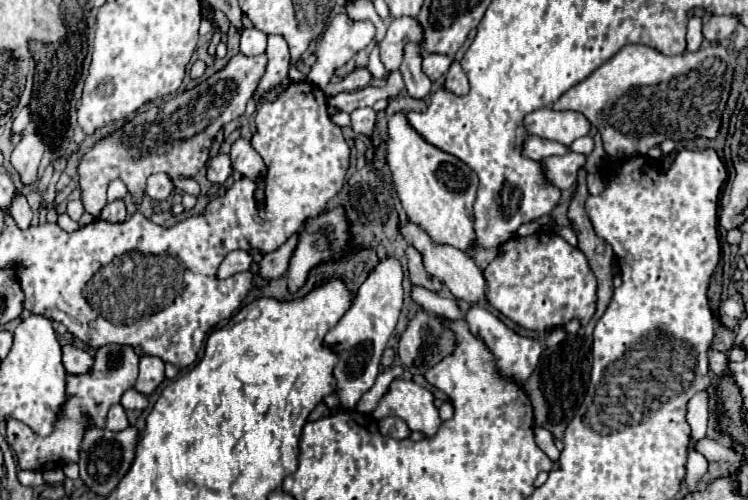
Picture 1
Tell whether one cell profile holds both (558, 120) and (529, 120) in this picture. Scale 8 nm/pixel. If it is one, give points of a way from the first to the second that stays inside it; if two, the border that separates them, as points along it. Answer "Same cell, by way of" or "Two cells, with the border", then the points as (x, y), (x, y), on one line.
Same cell, by way of (552, 114), (529, 119)

